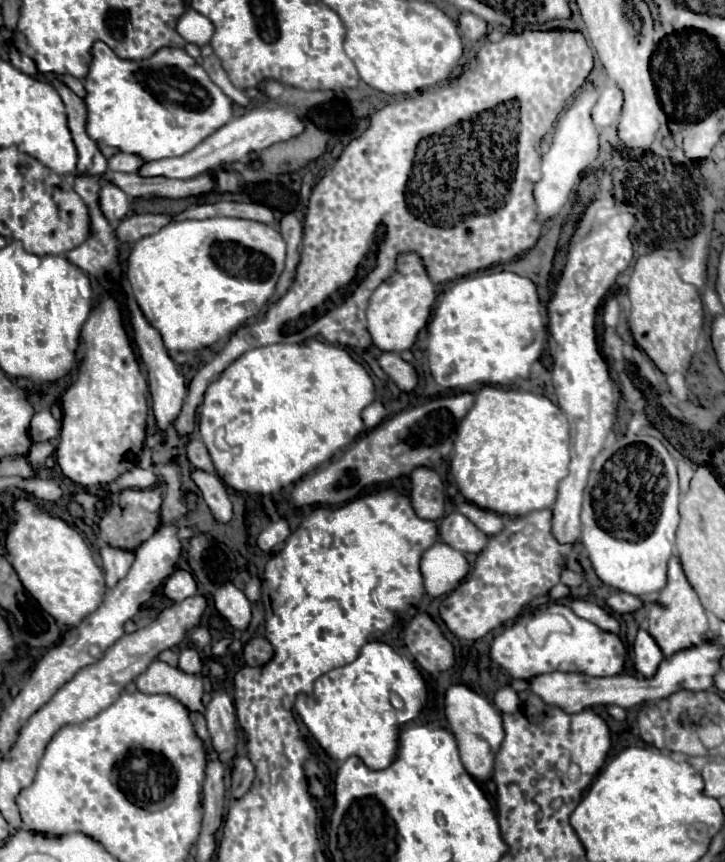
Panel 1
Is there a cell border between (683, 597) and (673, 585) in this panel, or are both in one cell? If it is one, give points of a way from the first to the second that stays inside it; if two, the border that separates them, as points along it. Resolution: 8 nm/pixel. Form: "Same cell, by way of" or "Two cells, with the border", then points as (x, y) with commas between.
Same cell, by way of (682, 595)

